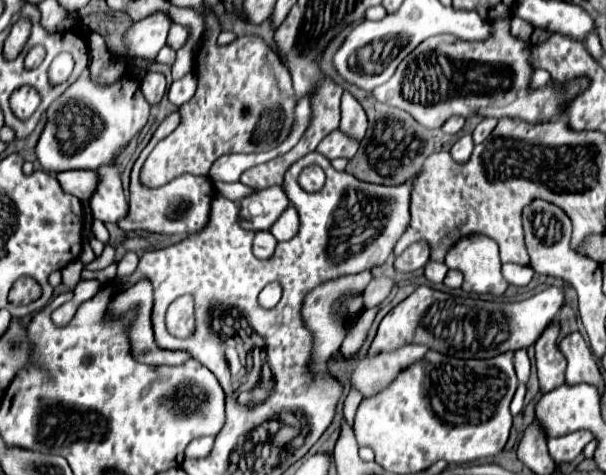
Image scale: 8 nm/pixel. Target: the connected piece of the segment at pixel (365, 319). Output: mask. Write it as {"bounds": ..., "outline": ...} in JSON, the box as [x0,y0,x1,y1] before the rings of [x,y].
{"bounds":[342,307,378,355],"outline":[[[376,307],[366,309],[366,311],[360,315],[360,321],[356,323],[356,327],[354,327],[352,331],[348,331],[348,335],[346,335],[344,343],[342,343],[342,353],[344,353],[344,355],[350,355],[350,353],[354,353],[354,351],[360,349],[362,341],[366,339],[366,333],[368,333],[368,329],[370,329],[370,325],[372,325],[372,319],[374,319],[376,311],[378,311]]]}

